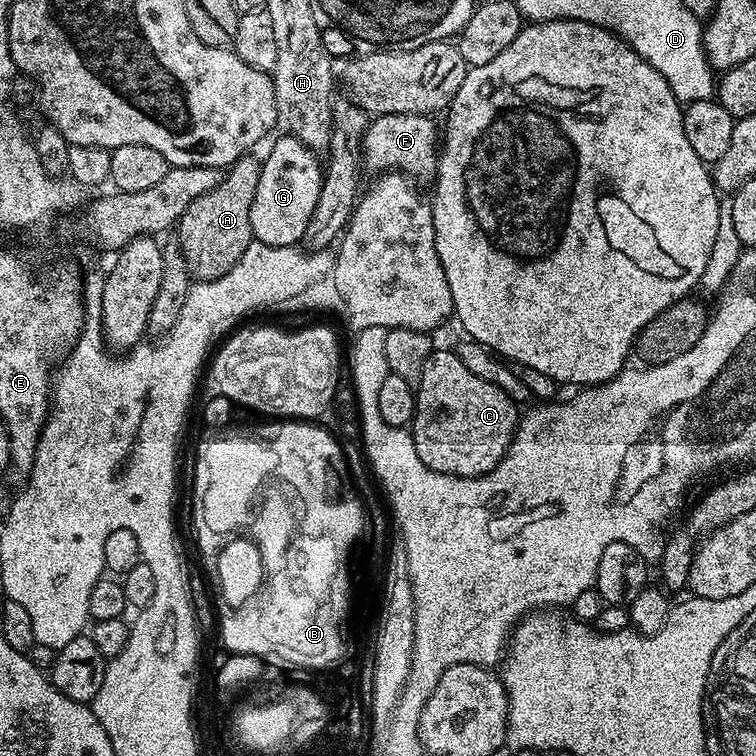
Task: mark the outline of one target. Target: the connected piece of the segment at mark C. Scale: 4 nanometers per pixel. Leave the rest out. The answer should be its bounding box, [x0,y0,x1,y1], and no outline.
[410,351,518,476]

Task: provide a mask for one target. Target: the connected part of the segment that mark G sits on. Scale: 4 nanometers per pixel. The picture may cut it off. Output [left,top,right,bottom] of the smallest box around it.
[250,134,324,248]

